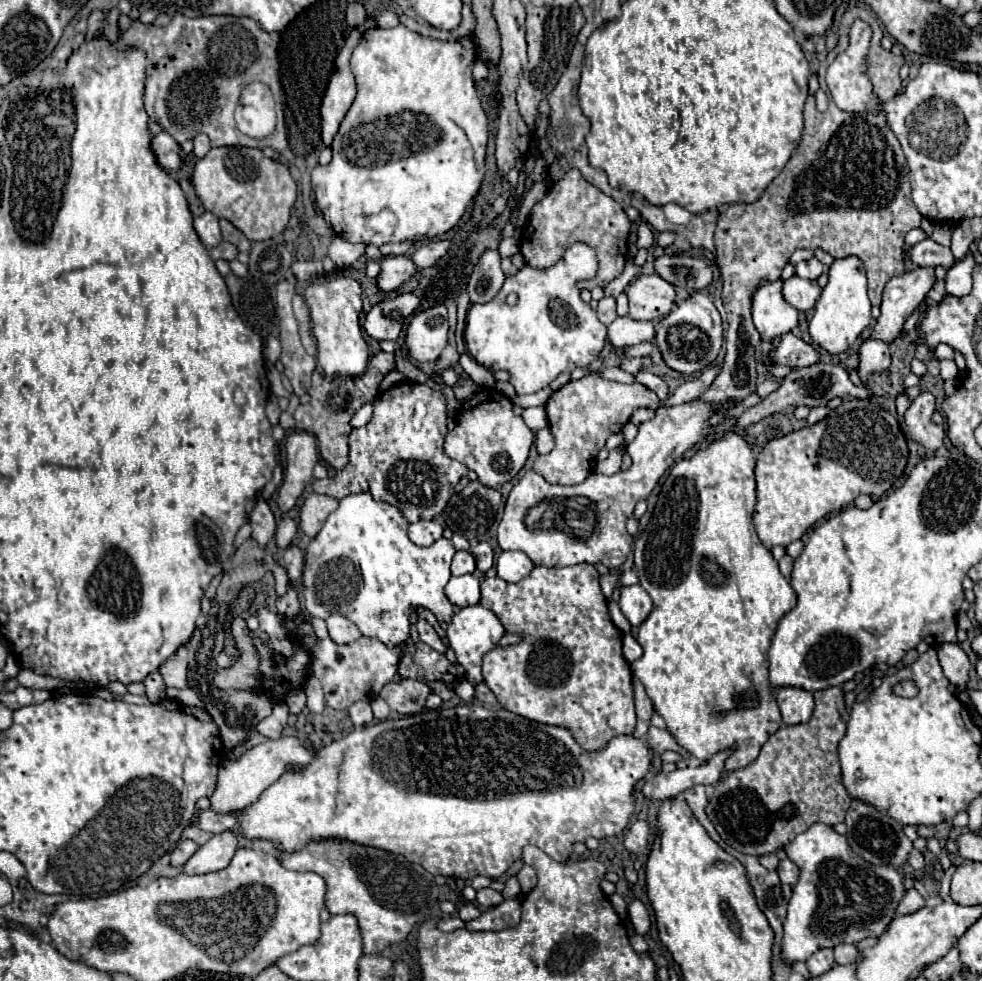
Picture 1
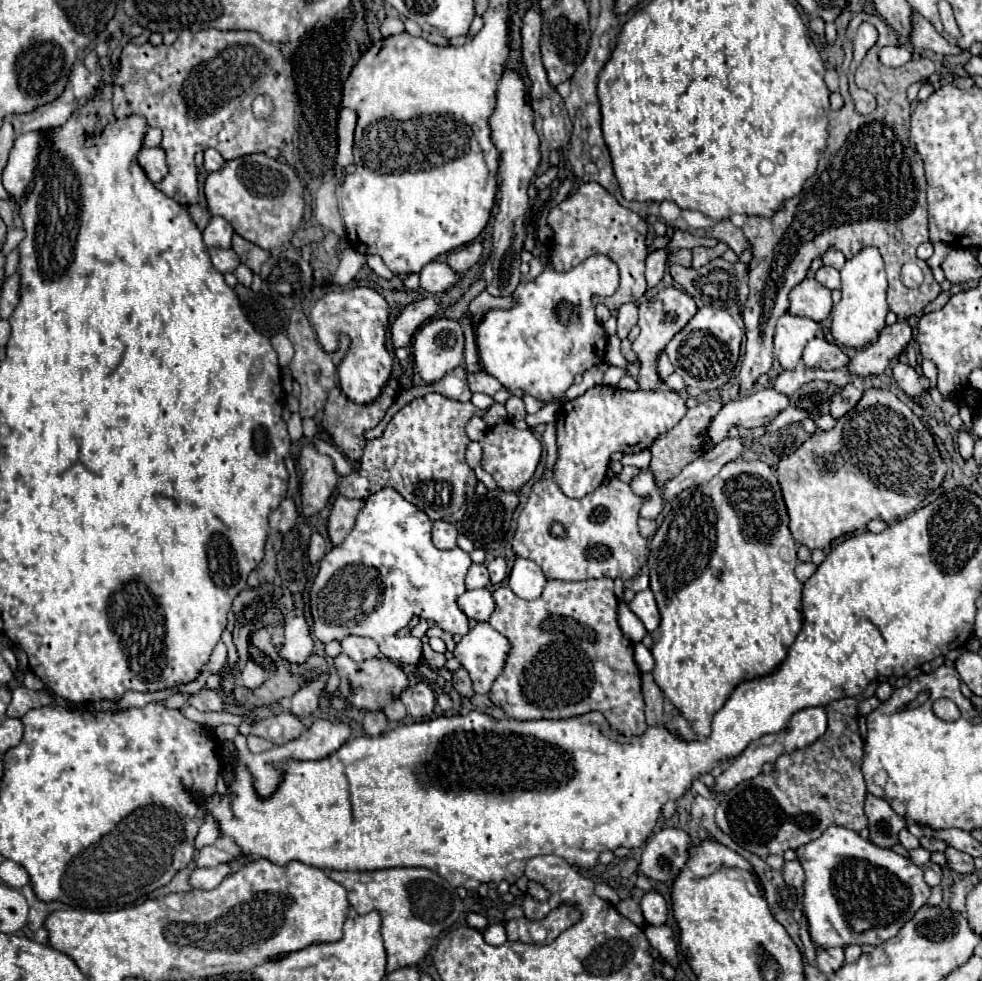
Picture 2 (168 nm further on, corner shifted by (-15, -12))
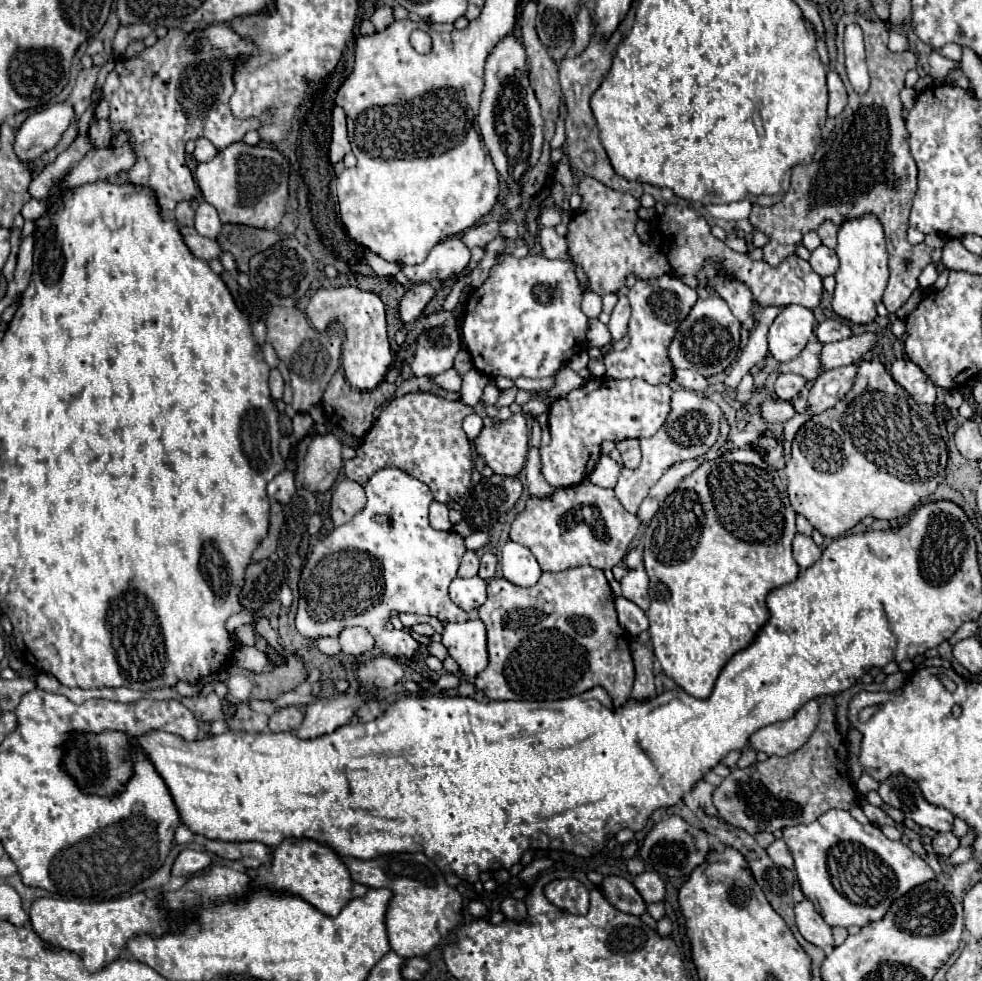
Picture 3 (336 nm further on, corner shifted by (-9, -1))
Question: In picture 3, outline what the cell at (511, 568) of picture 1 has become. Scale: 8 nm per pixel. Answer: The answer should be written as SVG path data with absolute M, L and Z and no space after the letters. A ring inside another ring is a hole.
M508 541L502 547L502 557L500 557L502 573L504 577L520 587L532 587L538 583L542 571L538 567L536 557L530 553L528 547L518 545L514 541Z

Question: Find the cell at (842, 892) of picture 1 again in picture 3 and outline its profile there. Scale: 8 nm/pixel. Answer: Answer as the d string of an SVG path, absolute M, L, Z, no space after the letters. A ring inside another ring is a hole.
M830 809L810 825L786 827L784 841L792 851L802 893L832 927L862 927L878 921L896 897L936 877L910 847L890 841L876 825L862 825L842 809Z

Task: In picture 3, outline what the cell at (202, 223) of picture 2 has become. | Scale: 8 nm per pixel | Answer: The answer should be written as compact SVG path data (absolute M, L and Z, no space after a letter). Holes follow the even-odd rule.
M188 201L178 203L174 209L174 215L176 215L178 225L192 225L194 223L194 205Z

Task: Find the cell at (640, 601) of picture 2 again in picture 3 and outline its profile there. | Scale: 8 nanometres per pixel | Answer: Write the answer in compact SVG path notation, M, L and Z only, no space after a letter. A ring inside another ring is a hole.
M630 569L622 581L622 595L630 601L634 601L640 609L648 609L650 607L650 599L648 599L648 575L644 569Z

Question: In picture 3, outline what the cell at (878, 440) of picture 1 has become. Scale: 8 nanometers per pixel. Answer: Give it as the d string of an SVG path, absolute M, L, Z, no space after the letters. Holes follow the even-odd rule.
M878 359L860 361L854 387L832 409L808 419L796 433L792 455L786 461L788 495L796 513L804 515L824 537L840 537L864 517L900 519L922 505L946 477L946 443L940 435L938 419L930 407L920 405L894 383L884 363Z

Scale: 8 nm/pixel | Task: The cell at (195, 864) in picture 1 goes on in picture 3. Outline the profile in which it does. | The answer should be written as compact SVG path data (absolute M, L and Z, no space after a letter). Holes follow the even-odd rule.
M184 849L172 865L172 877L190 877L190 875L204 871L210 865L212 865L212 859L206 851Z

